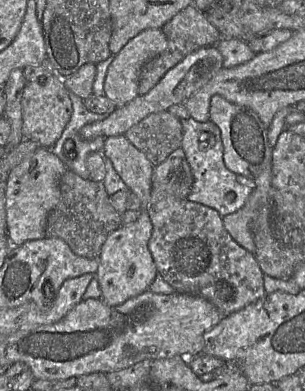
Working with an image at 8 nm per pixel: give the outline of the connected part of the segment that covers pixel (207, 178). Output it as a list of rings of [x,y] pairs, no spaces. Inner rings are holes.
[[[193,118],[180,120],[182,125],[182,149],[193,173],[194,182],[187,199],[215,209],[222,217],[241,209],[253,189],[242,185],[237,174],[230,171],[224,163],[224,146],[219,127],[208,122],[197,122]],[[228,193],[235,194],[234,201],[228,201]]]

